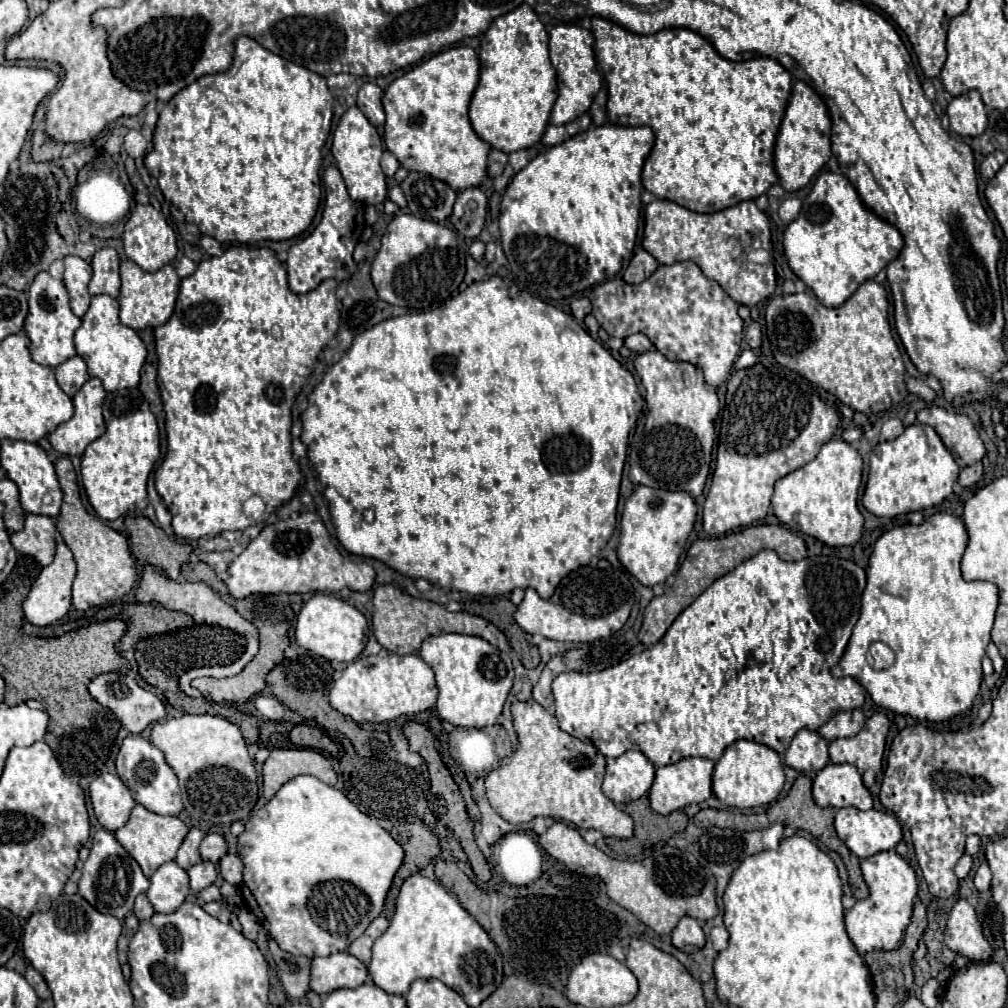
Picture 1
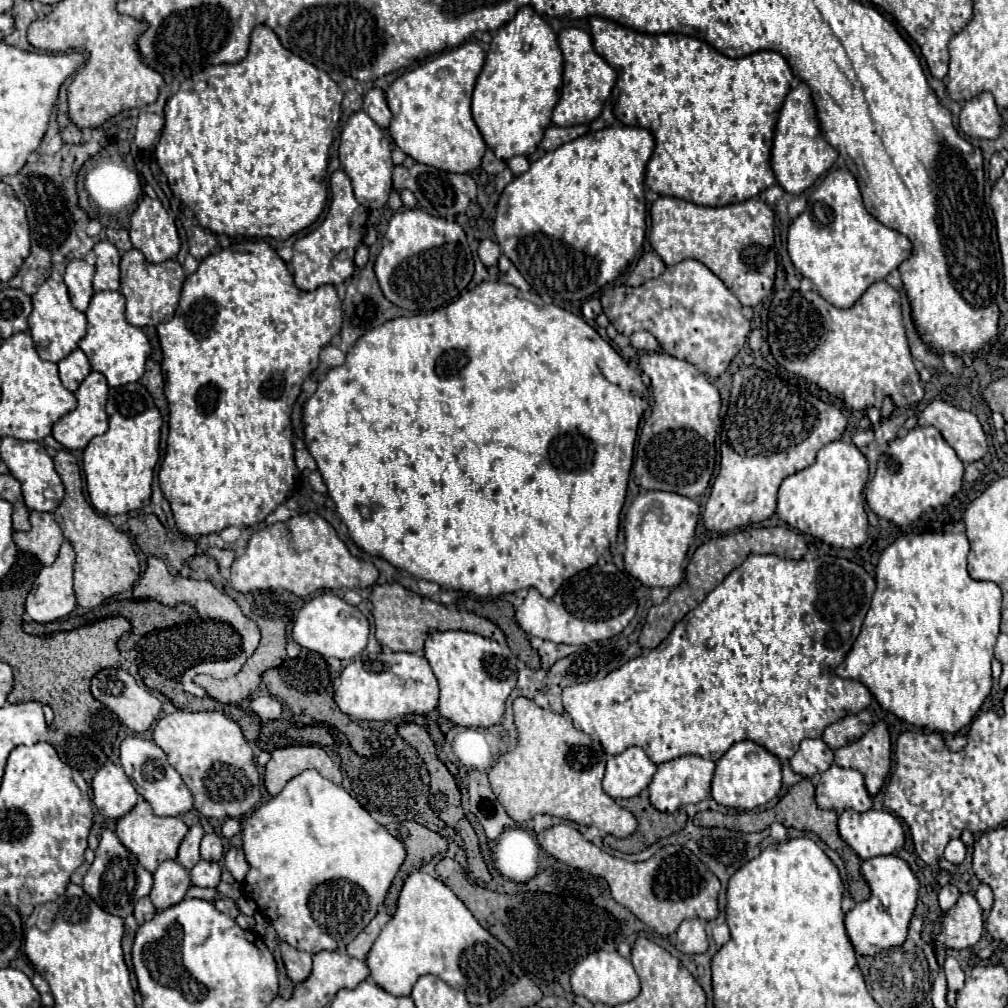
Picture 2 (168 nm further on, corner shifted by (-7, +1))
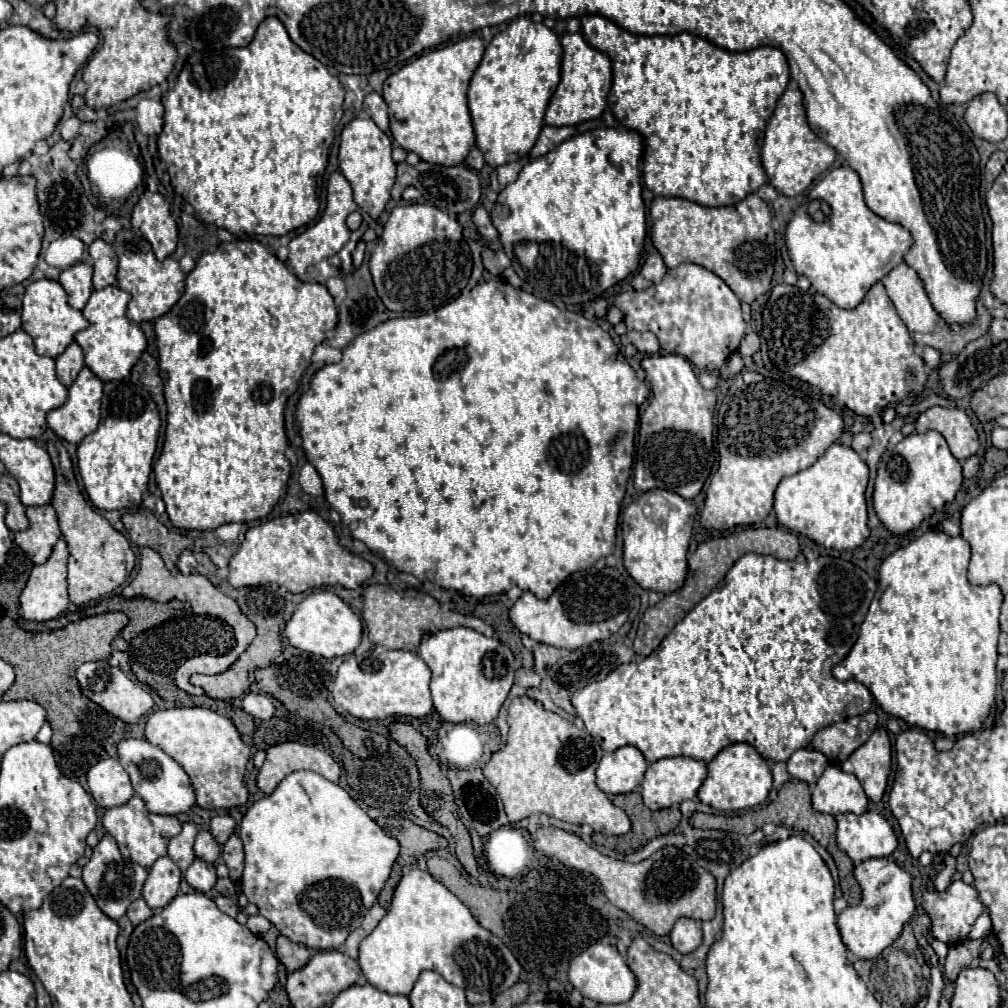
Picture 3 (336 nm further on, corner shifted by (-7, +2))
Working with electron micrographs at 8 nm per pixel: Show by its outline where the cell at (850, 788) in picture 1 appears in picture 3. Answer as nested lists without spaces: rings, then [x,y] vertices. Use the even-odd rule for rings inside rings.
[[[828,765],[812,789],[812,807],[820,813],[864,813],[868,797],[852,773],[844,773],[838,765]]]

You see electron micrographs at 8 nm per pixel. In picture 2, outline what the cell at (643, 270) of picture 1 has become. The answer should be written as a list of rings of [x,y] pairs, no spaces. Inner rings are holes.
[[[646,252],[636,267],[629,273],[626,284],[632,287],[638,287],[652,278],[658,278],[664,272],[666,264],[656,252]]]

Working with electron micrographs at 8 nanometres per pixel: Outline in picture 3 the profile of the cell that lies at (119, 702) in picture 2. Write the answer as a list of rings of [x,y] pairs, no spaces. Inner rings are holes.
[[[94,661],[94,663],[82,663],[76,669],[76,679],[80,683],[80,691],[94,701],[96,705],[100,705],[102,709],[106,709],[108,713],[112,713],[114,717],[122,719],[124,723],[138,723],[138,719],[142,715],[146,715],[148,711],[152,711],[154,707],[154,699],[148,691],[144,691],[138,683],[130,681],[118,667],[108,665],[106,661]]]

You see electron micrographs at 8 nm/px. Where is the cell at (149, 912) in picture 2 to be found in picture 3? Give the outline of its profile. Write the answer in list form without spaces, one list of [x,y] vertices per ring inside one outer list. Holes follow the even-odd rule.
[[[136,899],[130,907],[128,907],[128,919],[132,921],[132,925],[140,925],[142,921],[146,921],[148,917],[152,917],[152,909],[146,905],[144,899]]]

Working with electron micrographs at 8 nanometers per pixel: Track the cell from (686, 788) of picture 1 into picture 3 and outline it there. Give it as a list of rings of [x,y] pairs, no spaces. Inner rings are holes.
[[[672,757],[672,759],[660,759],[656,763],[650,763],[644,779],[640,783],[640,795],[644,799],[644,805],[648,809],[664,809],[672,807],[676,803],[682,803],[686,799],[694,799],[700,785],[706,779],[706,763],[690,757]]]

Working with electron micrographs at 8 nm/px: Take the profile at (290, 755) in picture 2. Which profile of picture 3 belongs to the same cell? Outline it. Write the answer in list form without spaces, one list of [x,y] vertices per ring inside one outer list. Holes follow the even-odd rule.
[[[286,741],[272,745],[266,751],[266,761],[256,777],[256,785],[262,793],[270,795],[286,775],[298,769],[316,771],[332,783],[338,783],[340,779],[340,765],[326,751],[316,745]]]

